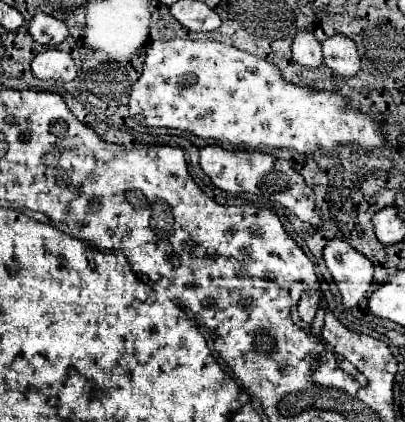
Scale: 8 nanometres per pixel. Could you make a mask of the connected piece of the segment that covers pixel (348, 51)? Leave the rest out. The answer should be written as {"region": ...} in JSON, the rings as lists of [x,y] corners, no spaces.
{"region":[[[344,35],[330,37],[322,43],[324,65],[342,77],[352,77],[360,71],[360,57],[354,41]]]}

